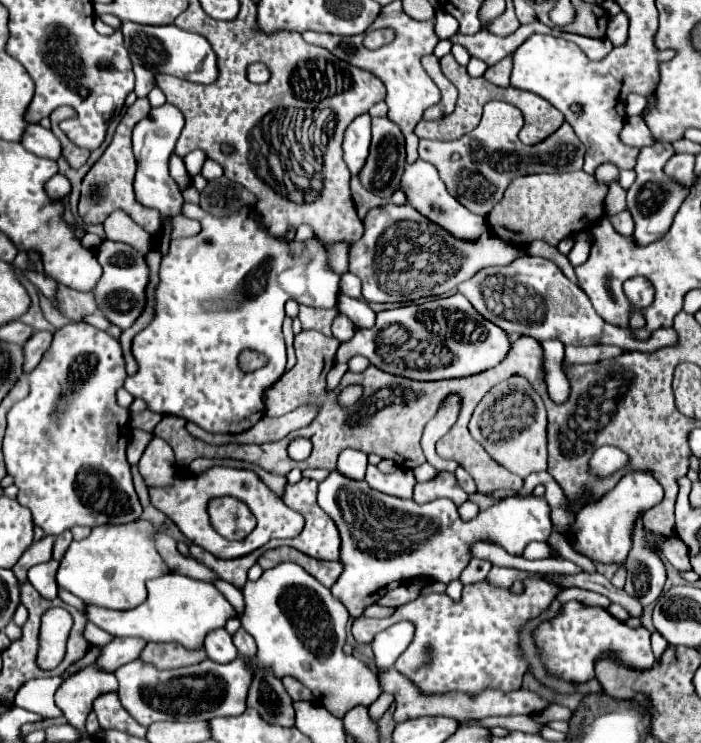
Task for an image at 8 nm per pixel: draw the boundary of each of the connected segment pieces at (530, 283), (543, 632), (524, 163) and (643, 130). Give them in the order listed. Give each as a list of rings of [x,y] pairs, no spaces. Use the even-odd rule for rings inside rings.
[[[522,255],[506,267],[484,267],[472,279],[458,285],[458,291],[474,305],[474,309],[484,315],[488,321],[496,323],[508,333],[530,335],[538,341],[560,339],[564,345],[618,345],[626,351],[656,351],[660,347],[672,345],[676,341],[674,329],[660,329],[650,335],[650,339],[634,339],[634,329],[640,329],[640,323],[646,325],[644,317],[638,313],[642,307],[652,303],[652,283],[646,277],[632,277],[624,283],[624,293],[636,307],[636,313],[630,317],[628,327],[618,327],[606,323],[592,307],[584,291],[568,281],[564,273],[548,259]],[[640,315],[640,321],[632,321]]]
[[[566,603],[564,613],[554,621],[542,623],[536,633],[538,645],[544,651],[548,669],[568,681],[588,681],[594,677],[594,661],[604,651],[618,653],[620,663],[634,669],[650,669],[654,665],[654,653],[650,649],[650,633],[644,627],[628,627],[612,617],[602,607],[584,607],[580,603]],[[560,623],[560,627],[558,627]]]
[[[488,101],[486,107],[484,107],[482,121],[472,133],[468,133],[468,135],[464,135],[456,141],[428,141],[428,139],[424,139],[424,141],[420,141],[418,153],[420,153],[420,159],[430,161],[438,169],[448,193],[458,203],[462,203],[472,213],[486,217],[492,211],[492,207],[498,203],[498,191],[500,191],[500,199],[502,199],[506,187],[516,177],[530,175],[530,173],[540,173],[540,171],[542,173],[566,173],[566,171],[580,171],[582,169],[586,147],[582,147],[582,141],[574,135],[574,129],[570,127],[570,123],[564,121],[562,127],[554,135],[550,135],[548,143],[538,143],[538,145],[532,145],[532,147],[524,145],[518,139],[518,133],[522,129],[522,125],[524,125],[522,111],[518,107],[514,107],[510,103],[504,103],[504,101]]]
[[[642,115],[636,117],[628,117],[624,131],[622,131],[622,141],[630,147],[646,147],[646,145],[654,145],[654,135],[648,129],[648,125],[644,123]]]

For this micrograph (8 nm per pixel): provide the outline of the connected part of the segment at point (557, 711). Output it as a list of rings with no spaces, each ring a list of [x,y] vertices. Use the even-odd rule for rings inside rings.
[[[552,704],[544,711],[538,714],[534,714],[533,719],[535,719],[537,722],[543,725],[546,725],[546,723],[554,720],[568,721],[572,717],[573,713],[574,711],[570,710],[567,707],[558,704]]]

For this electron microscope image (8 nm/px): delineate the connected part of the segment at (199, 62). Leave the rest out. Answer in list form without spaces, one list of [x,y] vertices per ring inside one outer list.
[[[132,21],[122,23],[122,35],[124,35],[124,47],[128,49],[130,61],[134,65],[142,65],[148,71],[156,73],[168,73],[178,79],[186,79],[192,83],[210,85],[218,77],[218,65],[216,65],[216,53],[212,51],[210,43],[198,35],[184,31],[176,25],[164,25],[164,27],[152,27],[152,25],[138,25]]]

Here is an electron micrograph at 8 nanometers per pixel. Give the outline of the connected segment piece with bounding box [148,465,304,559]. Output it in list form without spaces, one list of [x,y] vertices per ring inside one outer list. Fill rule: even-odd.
[[[214,465],[198,475],[188,475],[186,471],[178,471],[174,477],[174,483],[170,483],[166,487],[148,487],[148,493],[150,493],[152,505],[156,509],[164,511],[194,545],[200,545],[202,549],[210,551],[212,555],[216,555],[220,559],[244,557],[244,555],[260,549],[262,545],[266,545],[270,539],[296,537],[296,535],[300,535],[300,531],[304,527],[302,515],[298,511],[286,507],[286,503],[272,489],[268,489],[254,471],[248,471],[248,469]],[[224,495],[236,497],[242,503],[246,503],[256,517],[256,529],[242,541],[228,541],[222,535],[218,535],[214,531],[214,527],[210,525],[208,503],[210,503],[210,499],[224,497]]]

